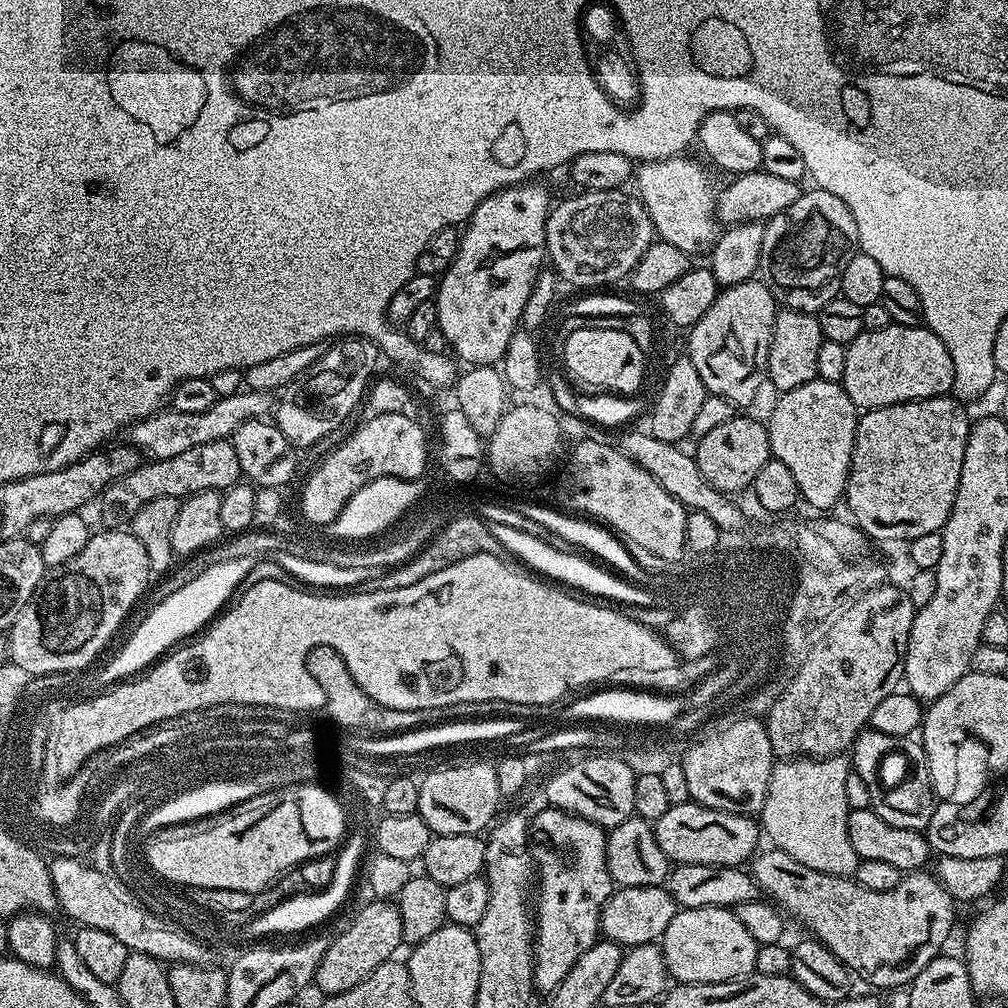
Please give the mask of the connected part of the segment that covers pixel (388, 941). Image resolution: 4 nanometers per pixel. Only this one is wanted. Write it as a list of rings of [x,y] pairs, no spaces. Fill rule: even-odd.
[[[372,898],[360,908],[360,913],[345,926],[344,932],[335,933],[331,946],[318,962],[314,984],[324,991],[325,997],[337,996],[362,982],[371,972],[378,970],[402,948],[402,914],[391,899]]]

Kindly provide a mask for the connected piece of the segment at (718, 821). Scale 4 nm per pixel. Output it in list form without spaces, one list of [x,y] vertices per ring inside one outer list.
[[[695,802],[673,804],[666,814],[662,814],[662,818],[654,821],[654,827],[658,846],[662,846],[673,865],[744,866],[757,851],[756,843],[762,840],[761,829],[753,817],[714,810]]]

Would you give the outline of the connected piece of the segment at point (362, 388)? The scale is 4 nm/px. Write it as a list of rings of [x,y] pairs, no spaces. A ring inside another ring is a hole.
[[[340,338],[333,344],[336,344],[333,348],[325,347],[322,358],[318,358],[310,370],[298,374],[294,382],[279,389],[274,404],[274,423],[286,434],[293,449],[308,448],[326,439],[355,410],[356,403],[365,399],[366,389],[373,379],[378,349],[371,340]]]

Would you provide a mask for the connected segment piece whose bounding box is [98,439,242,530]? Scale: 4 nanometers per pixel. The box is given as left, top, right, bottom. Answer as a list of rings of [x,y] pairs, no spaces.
[[[231,439],[206,442],[206,446],[194,446],[174,458],[141,463],[139,468],[130,470],[130,474],[110,482],[98,498],[100,520],[104,523],[101,525],[108,530],[123,529],[131,525],[134,514],[138,514],[146,502],[154,502],[154,498],[183,498],[202,490],[220,492],[237,483],[241,476],[238,454],[234,454]]]

